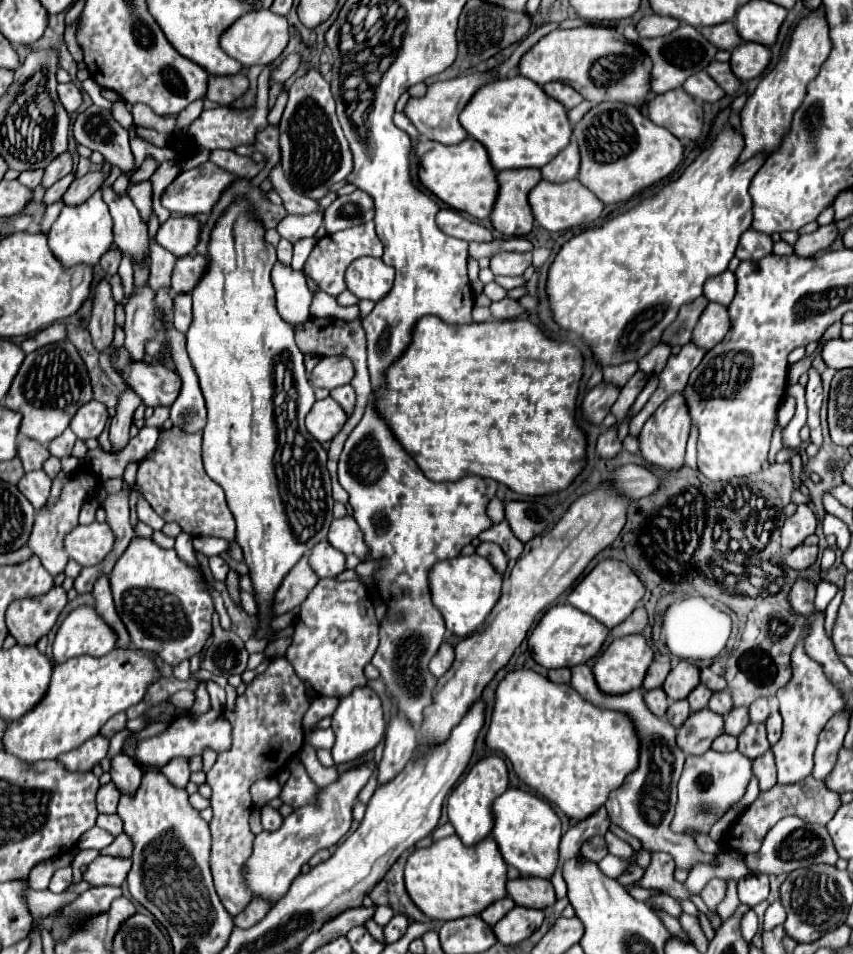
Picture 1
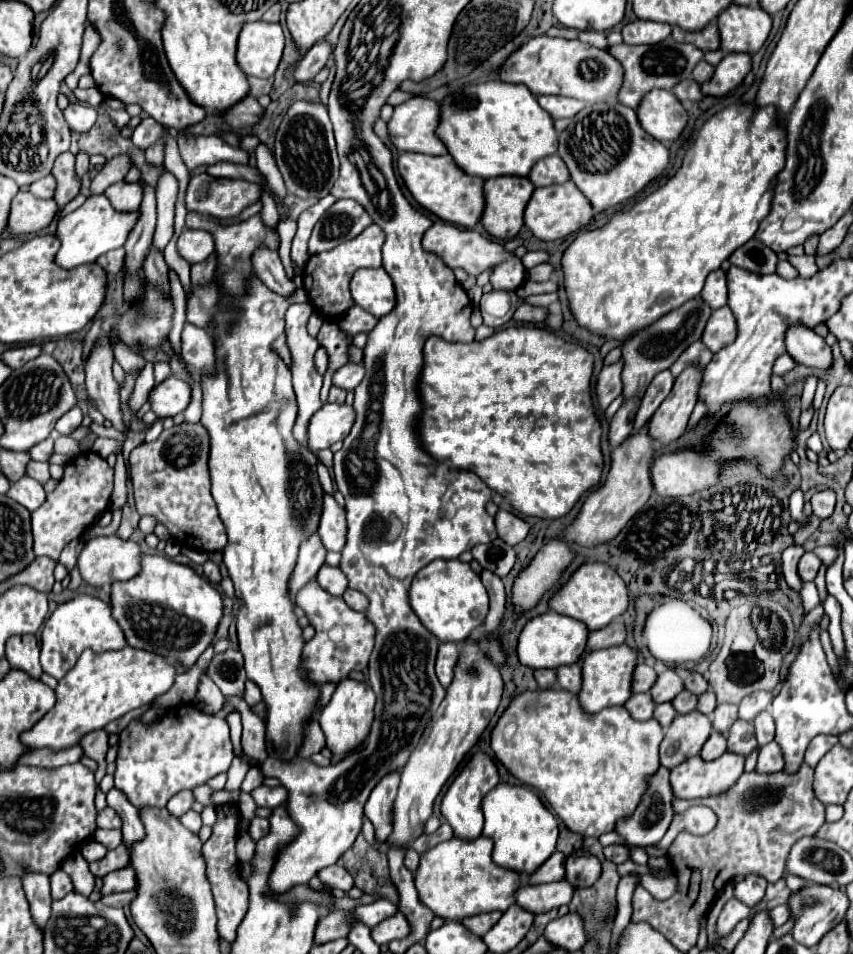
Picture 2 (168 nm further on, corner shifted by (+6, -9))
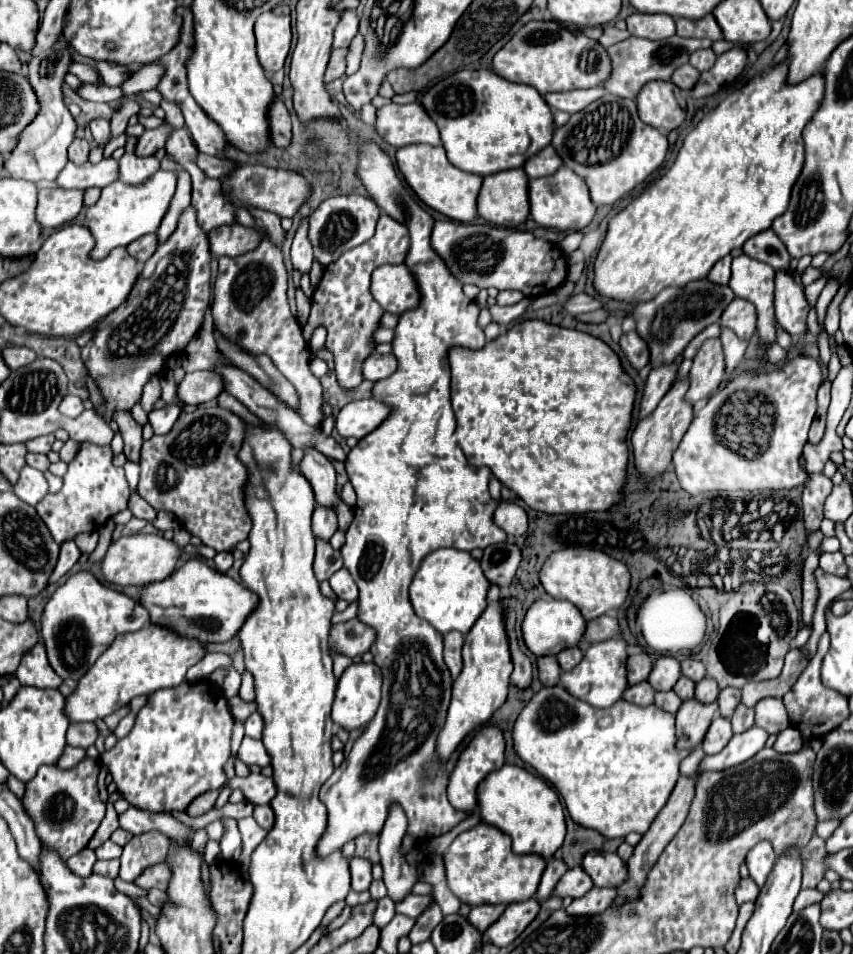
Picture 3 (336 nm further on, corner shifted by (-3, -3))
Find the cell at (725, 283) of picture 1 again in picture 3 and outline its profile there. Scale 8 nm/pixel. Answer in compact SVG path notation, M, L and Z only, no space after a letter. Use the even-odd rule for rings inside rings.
M732 256L722 258L722 262L718 262L718 266L714 266L714 270L710 272L708 280L714 284L726 286L730 282L730 264L732 264Z

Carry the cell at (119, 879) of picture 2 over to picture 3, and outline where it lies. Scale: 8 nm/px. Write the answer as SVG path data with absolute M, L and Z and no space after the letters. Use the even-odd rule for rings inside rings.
M154 864L154 866L148 866L136 880L134 884L140 886L140 888L160 888L160 890L166 890L166 882L170 878L170 870L166 870L166 864Z

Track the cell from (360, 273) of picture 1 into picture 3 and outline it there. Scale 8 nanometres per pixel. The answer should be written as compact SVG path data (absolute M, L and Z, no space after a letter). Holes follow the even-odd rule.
M382 264L372 272L370 292L384 312L402 314L420 302L410 270L404 264Z

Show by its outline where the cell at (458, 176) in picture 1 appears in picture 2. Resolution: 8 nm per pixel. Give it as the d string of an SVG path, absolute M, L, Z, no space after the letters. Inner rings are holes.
M401 152L397 158L397 170L411 196L431 214L465 228L473 228L479 222L483 214L483 180L459 170L449 154L429 156L419 152Z

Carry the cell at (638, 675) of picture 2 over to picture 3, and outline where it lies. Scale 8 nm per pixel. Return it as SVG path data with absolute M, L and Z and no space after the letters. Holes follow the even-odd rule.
M646 652L638 654L638 656L630 656L628 658L628 682L630 682L630 686L634 686L638 682L646 682L652 668L654 668L654 660Z

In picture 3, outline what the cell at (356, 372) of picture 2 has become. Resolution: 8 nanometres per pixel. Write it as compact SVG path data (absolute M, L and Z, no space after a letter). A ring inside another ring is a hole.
M370 354L362 364L362 378L376 382L390 376L396 370L394 354Z

